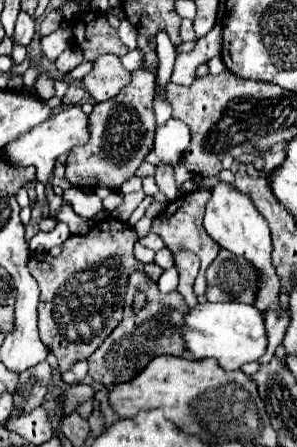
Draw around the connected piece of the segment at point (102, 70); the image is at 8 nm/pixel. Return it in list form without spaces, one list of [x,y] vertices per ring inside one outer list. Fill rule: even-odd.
[[[101,55],[93,61],[93,69],[81,79],[81,85],[99,101],[115,97],[129,83],[129,71],[119,63],[117,55]]]

